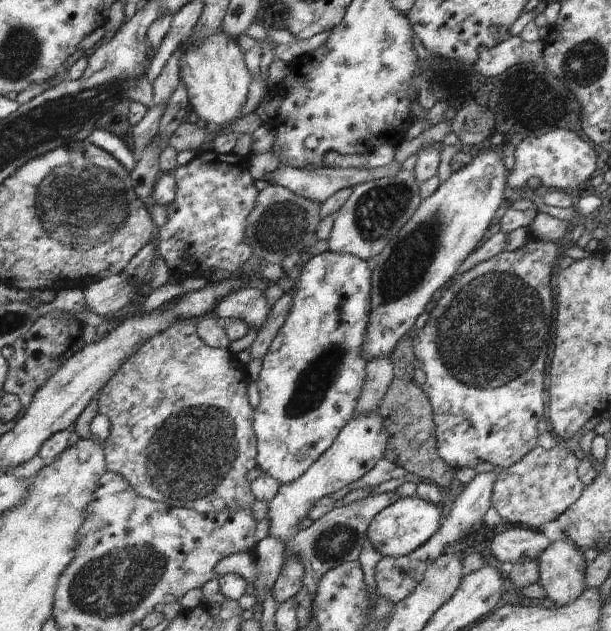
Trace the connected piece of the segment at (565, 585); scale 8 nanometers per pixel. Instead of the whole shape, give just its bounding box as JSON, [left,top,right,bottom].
[537,536,587,606]

